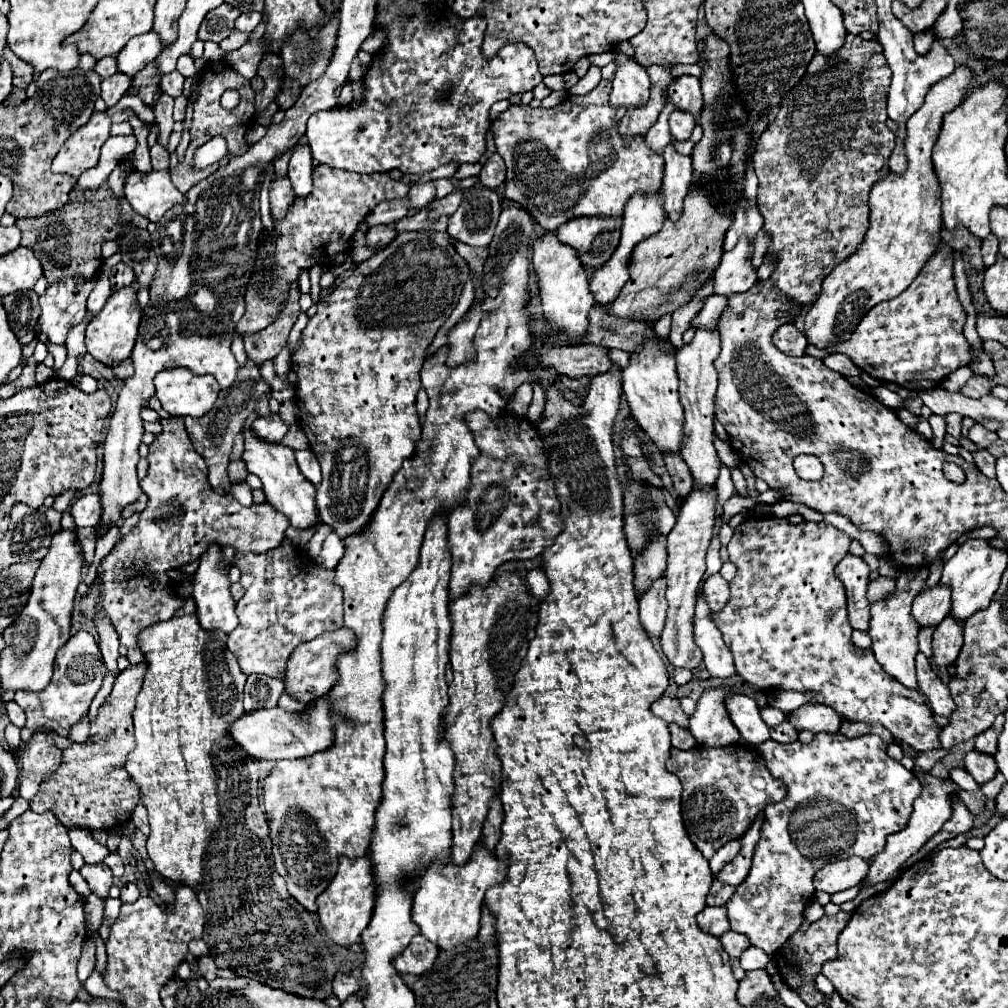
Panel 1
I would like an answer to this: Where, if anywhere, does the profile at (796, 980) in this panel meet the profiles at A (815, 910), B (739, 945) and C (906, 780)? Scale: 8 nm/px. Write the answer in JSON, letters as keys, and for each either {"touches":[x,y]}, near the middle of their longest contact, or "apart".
{"A":{"touches":[818,919]},"B":"apart","C":{"touches":[786,942]}}

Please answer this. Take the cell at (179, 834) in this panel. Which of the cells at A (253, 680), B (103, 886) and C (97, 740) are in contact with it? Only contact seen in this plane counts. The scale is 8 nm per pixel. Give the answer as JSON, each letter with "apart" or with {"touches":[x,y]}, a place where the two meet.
{"A":{"touches":[243,693]},"B":"apart","C":{"touches":[133,732]}}

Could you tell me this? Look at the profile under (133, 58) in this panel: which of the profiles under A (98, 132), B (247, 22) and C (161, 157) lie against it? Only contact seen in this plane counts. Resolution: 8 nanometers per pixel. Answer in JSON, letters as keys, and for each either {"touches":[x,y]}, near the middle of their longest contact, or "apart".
{"A":"apart","B":"apart","C":"apart"}

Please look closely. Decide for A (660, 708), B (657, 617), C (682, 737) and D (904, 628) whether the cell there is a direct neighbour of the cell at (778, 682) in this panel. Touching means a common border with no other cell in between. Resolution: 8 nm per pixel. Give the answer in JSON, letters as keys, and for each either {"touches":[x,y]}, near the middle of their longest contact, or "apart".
{"A":"apart","B":"apart","C":"apart","D":{"touches":[890,674]}}

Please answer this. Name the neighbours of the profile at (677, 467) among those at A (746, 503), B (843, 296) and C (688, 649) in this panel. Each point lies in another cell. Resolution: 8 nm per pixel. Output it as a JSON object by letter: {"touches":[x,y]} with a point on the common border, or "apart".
{"A":"apart","B":"apart","C":{"touches":[690,491]}}

